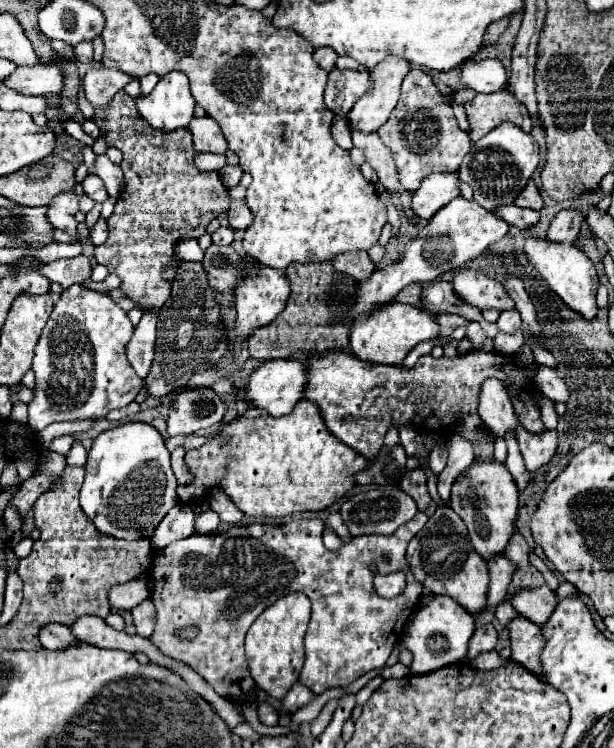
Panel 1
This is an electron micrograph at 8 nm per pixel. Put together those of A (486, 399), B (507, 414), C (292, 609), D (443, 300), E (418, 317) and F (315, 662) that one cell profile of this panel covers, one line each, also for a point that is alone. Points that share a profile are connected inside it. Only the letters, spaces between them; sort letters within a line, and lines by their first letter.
A B
C
D
E
F

